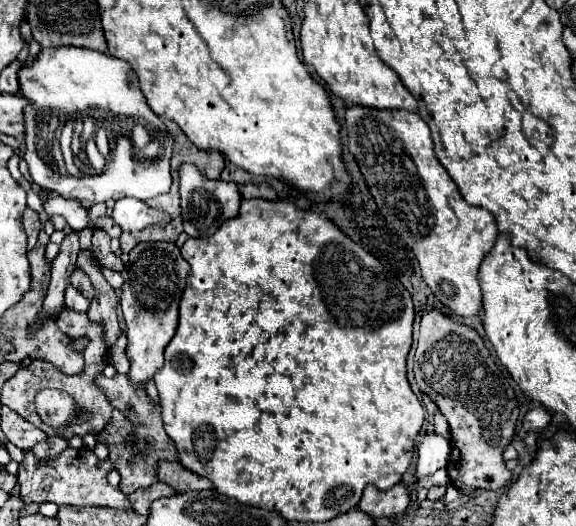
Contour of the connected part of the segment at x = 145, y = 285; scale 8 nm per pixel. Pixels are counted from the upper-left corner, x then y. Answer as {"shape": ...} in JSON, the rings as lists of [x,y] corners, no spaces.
{"shape":[[[145,242],[139,244],[129,252],[129,262],[125,264],[121,276],[125,278],[123,292],[121,292],[121,308],[123,308],[123,318],[127,326],[127,358],[131,362],[129,368],[129,382],[133,388],[145,388],[149,380],[163,368],[163,352],[167,344],[171,342],[175,330],[177,330],[177,312],[179,312],[179,300],[185,290],[185,278],[189,274],[189,264],[183,260],[179,248],[173,242]]]}

